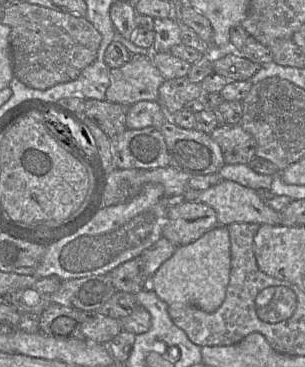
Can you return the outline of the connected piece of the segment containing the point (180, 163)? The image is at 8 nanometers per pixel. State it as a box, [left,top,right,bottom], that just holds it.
[160,119,225,176]

